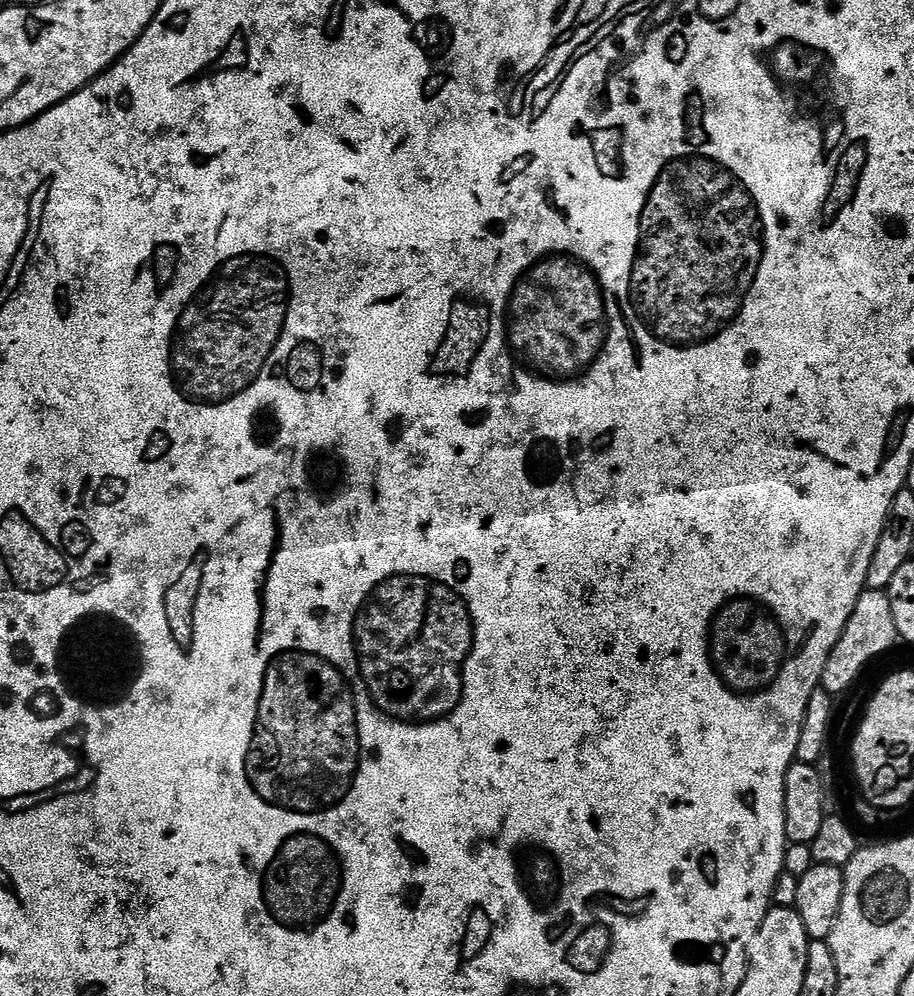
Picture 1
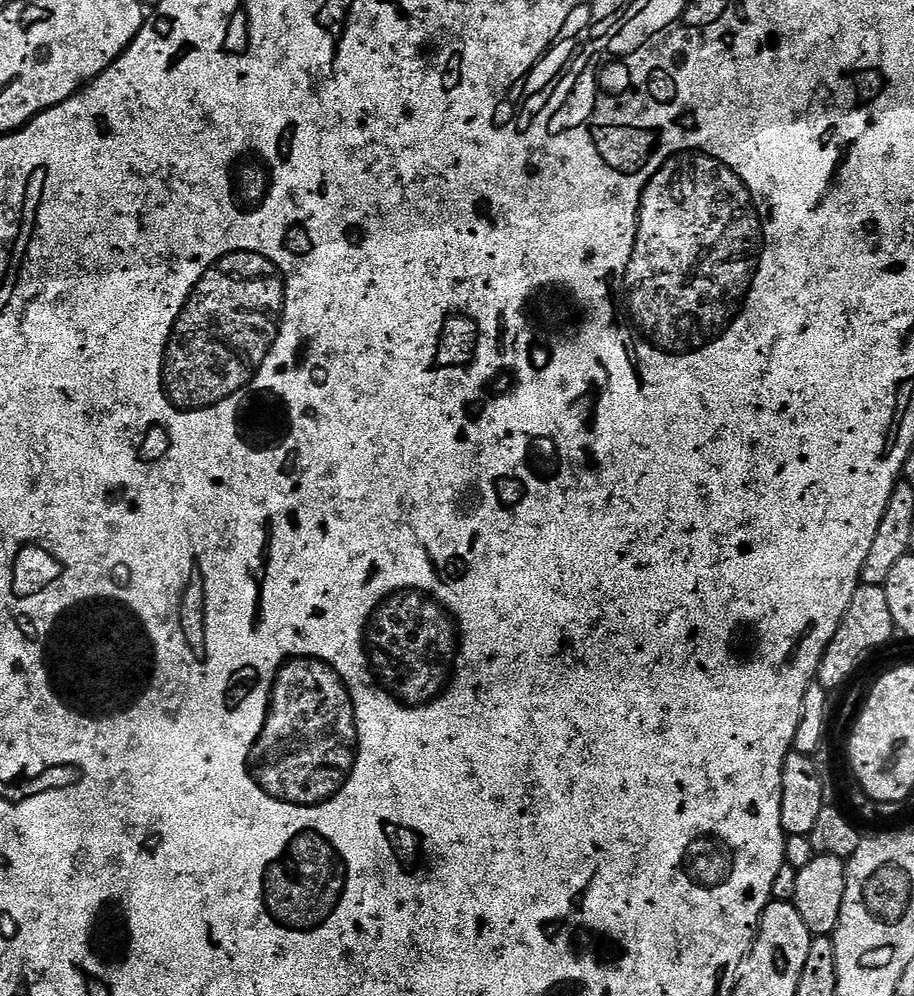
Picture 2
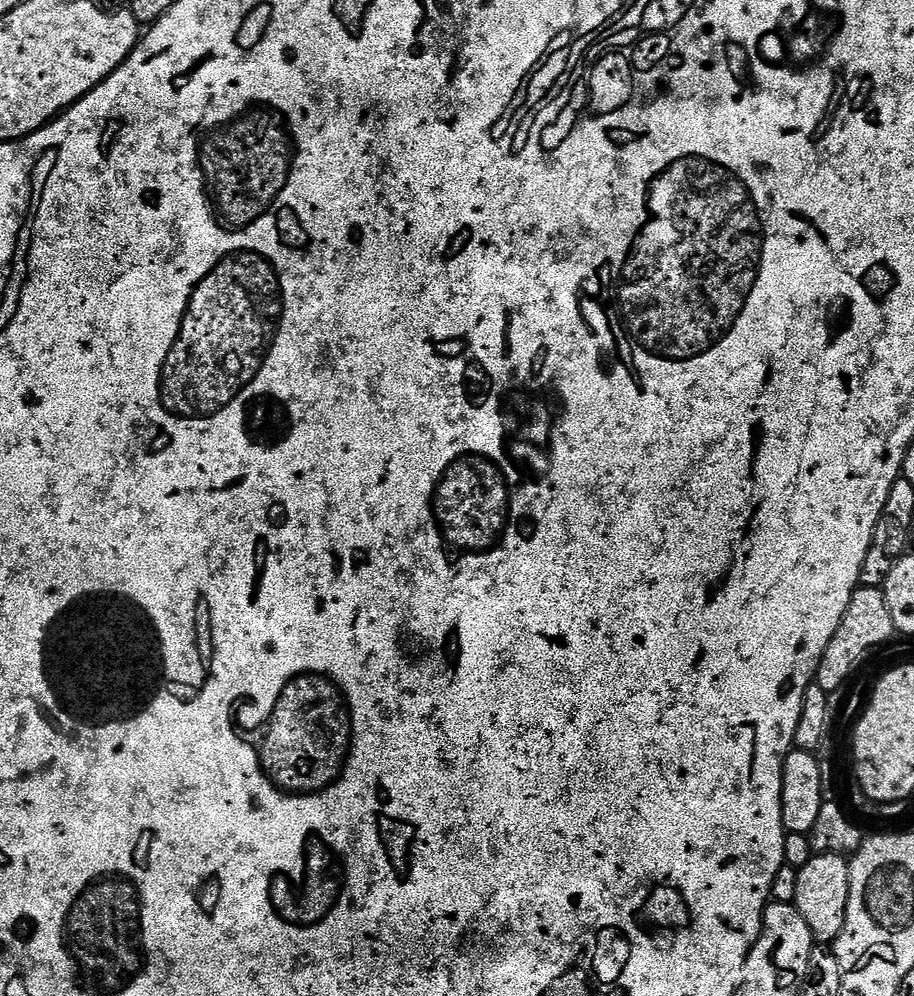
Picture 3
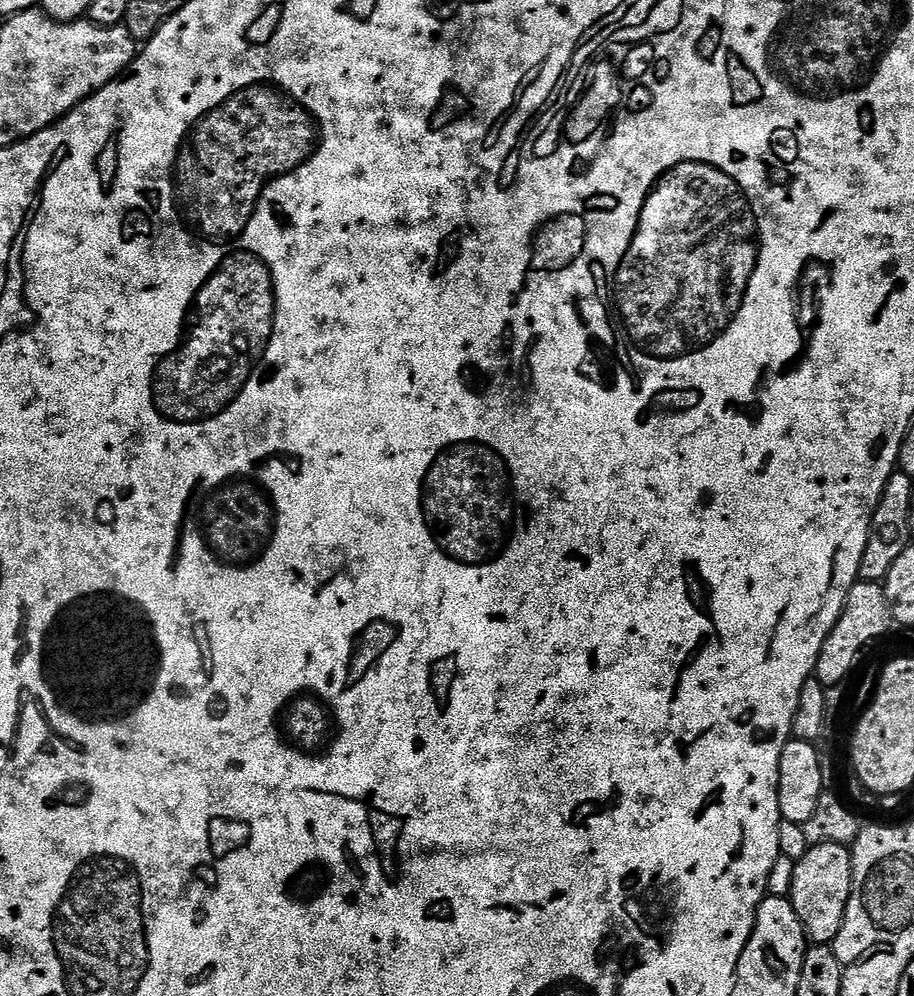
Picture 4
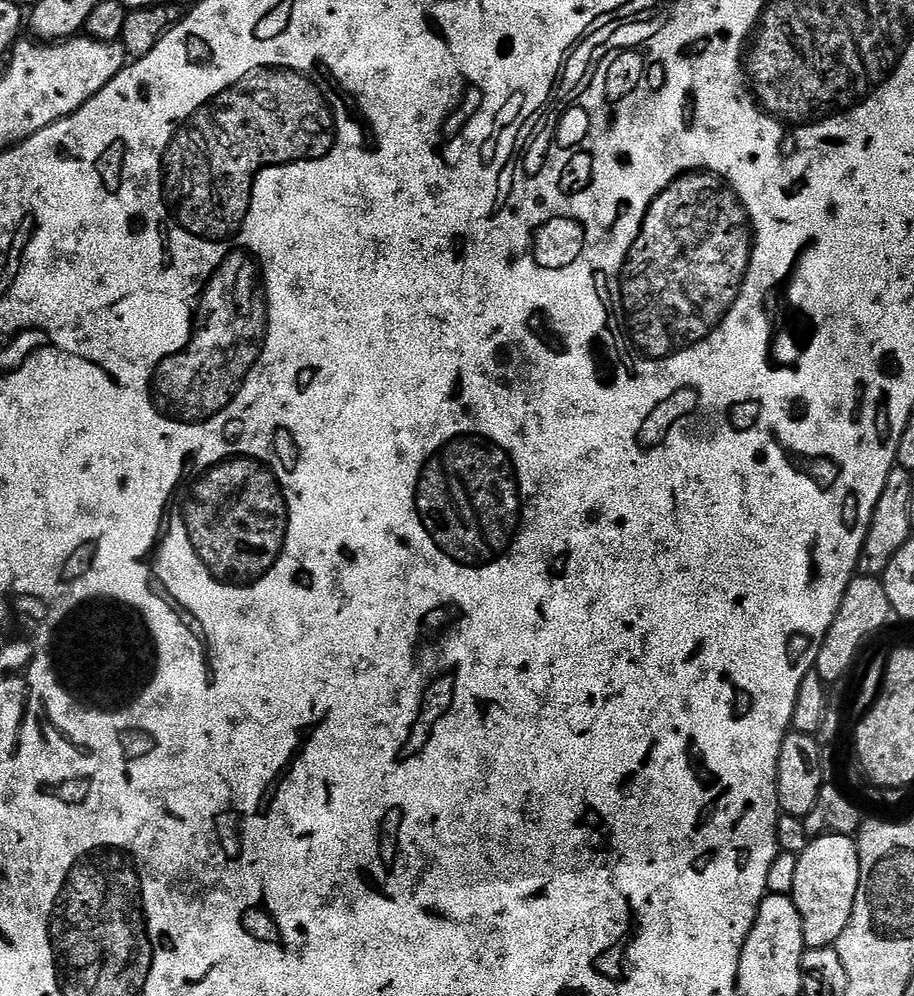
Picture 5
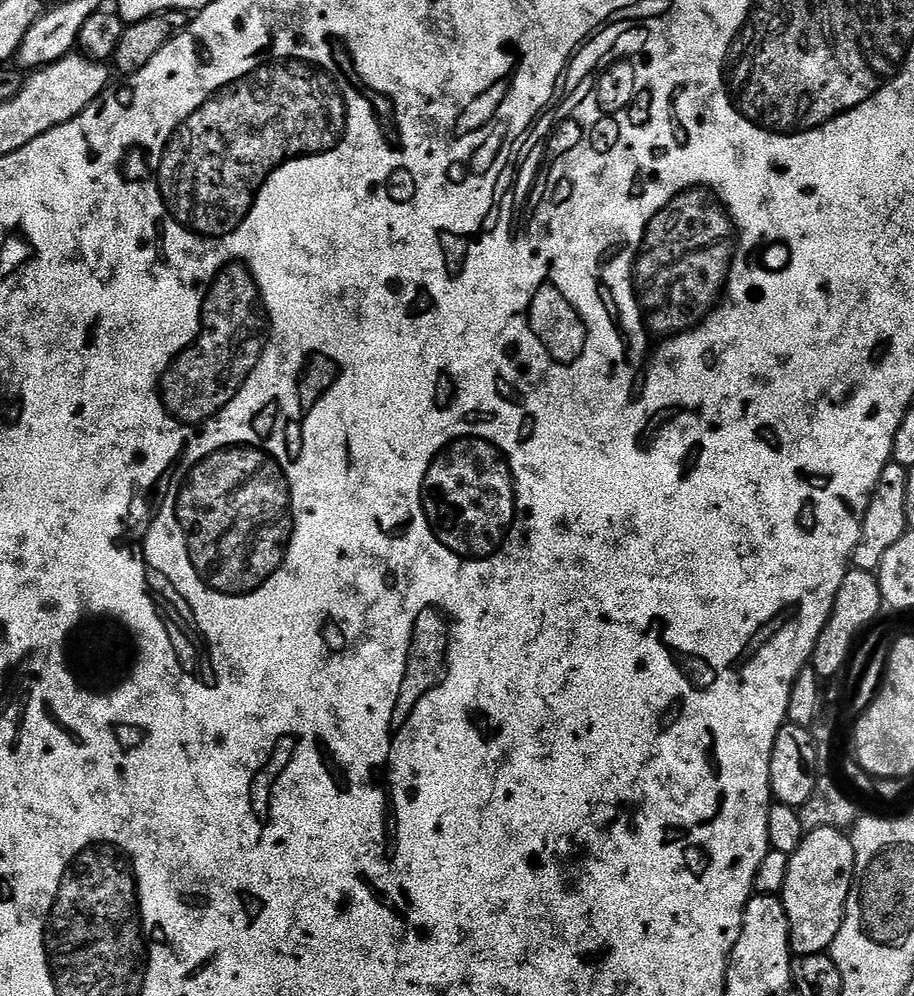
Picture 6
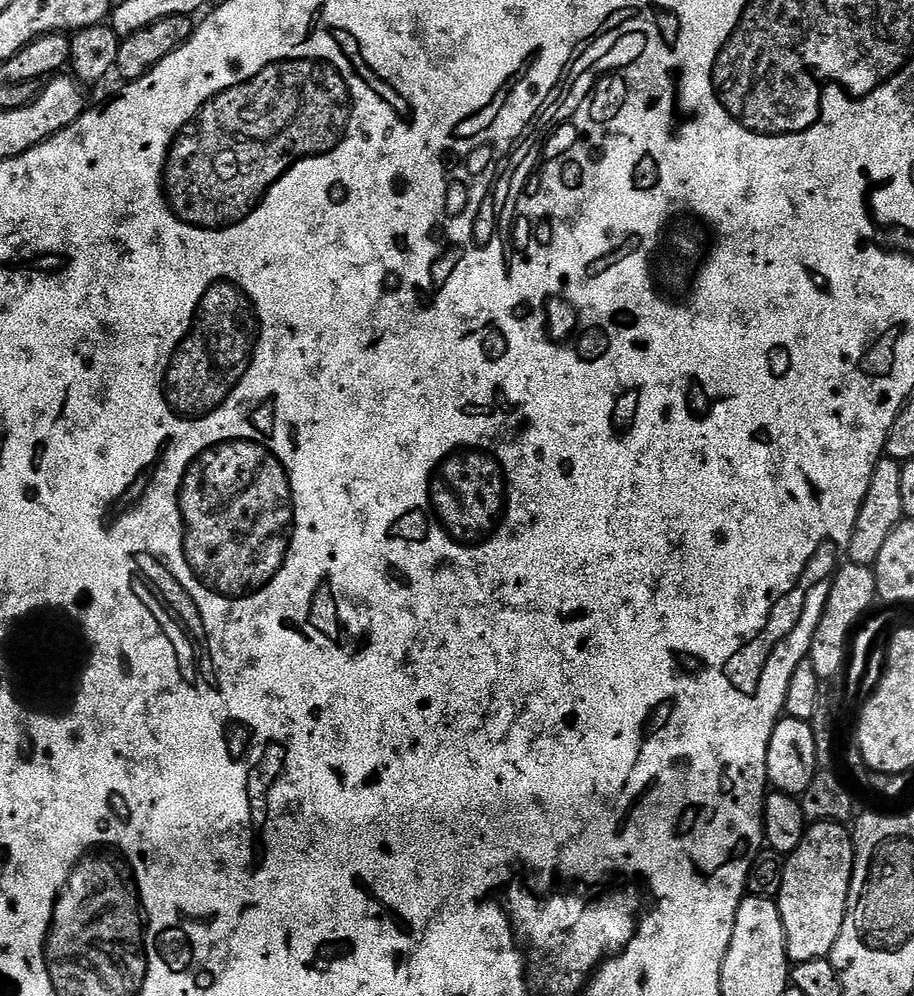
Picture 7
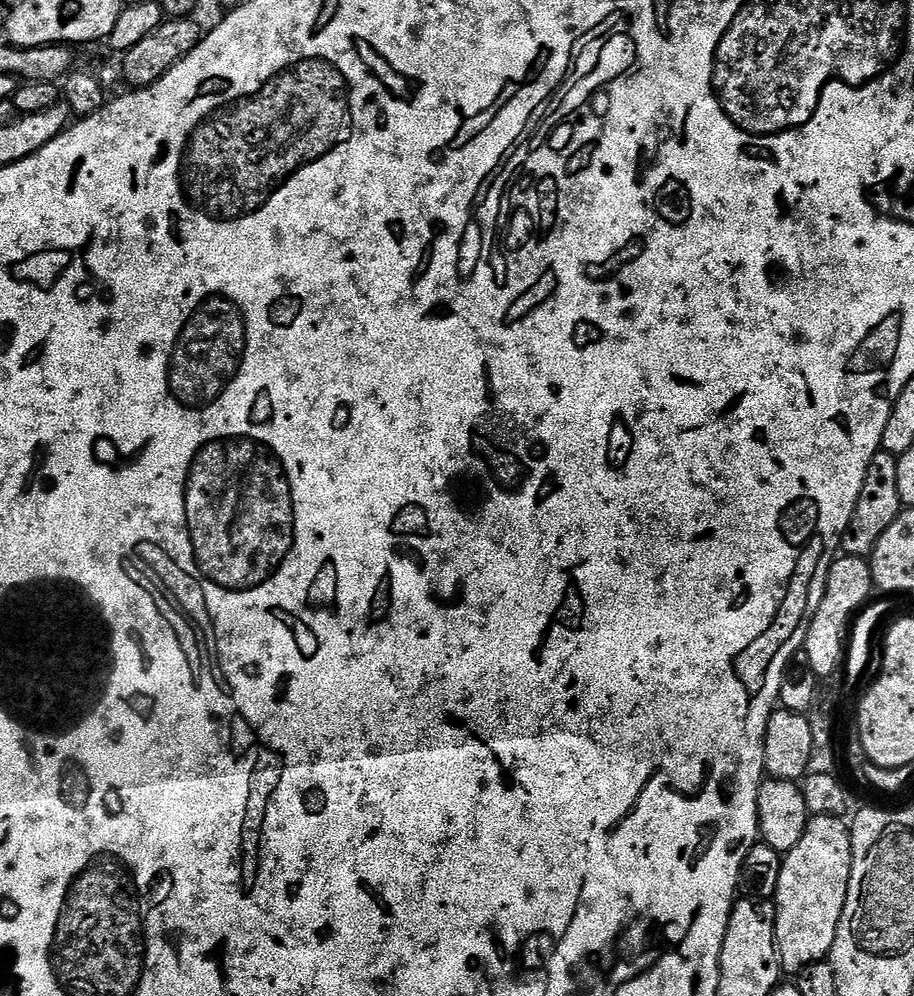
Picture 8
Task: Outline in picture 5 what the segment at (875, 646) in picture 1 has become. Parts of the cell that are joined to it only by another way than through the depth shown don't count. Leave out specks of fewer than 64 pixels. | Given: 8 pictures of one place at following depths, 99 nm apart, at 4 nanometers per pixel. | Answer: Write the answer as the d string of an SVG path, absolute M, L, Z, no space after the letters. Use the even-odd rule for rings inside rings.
M859 574L853 576L840 603L838 614L826 634L824 645L820 647L814 669L816 673L825 682L840 682L840 672L848 672L848 660L852 660L856 644L860 644L862 638L870 638L884 630L880 628L886 627L888 619L893 619L893 616L890 598L886 598L883 579Z

